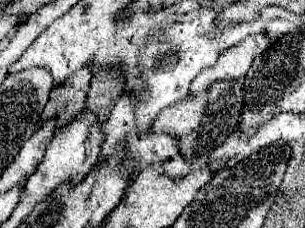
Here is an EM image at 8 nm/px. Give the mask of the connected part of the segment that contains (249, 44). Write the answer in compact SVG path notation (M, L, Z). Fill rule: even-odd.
M267 33L249 35L247 39L237 43L237 47L231 47L231 49L223 51L213 67L203 69L193 79L189 93L197 95L197 91L205 91L205 87L209 87L209 83L215 83L215 81L221 81L221 79L245 77L245 71L249 71L253 59L257 55L261 55L261 51L265 51L269 45L271 45L271 39L269 39Z

